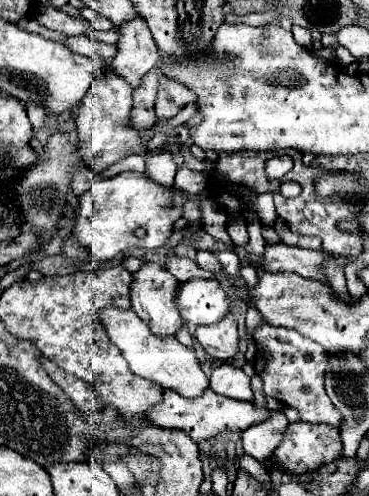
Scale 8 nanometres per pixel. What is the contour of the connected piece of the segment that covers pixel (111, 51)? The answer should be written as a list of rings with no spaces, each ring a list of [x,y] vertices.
[[[85,34],[71,36],[71,38],[65,40],[65,44],[71,46],[73,52],[79,52],[79,54],[99,54],[99,56],[105,56],[107,60],[113,60],[115,54],[117,54],[117,46],[115,44],[97,42],[95,38],[89,38]]]

